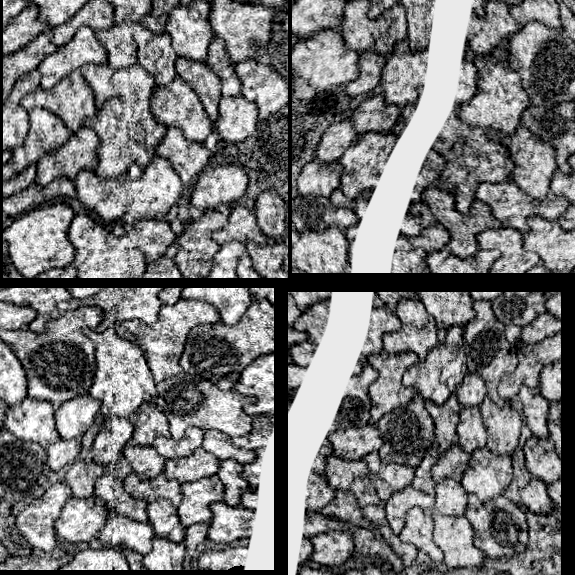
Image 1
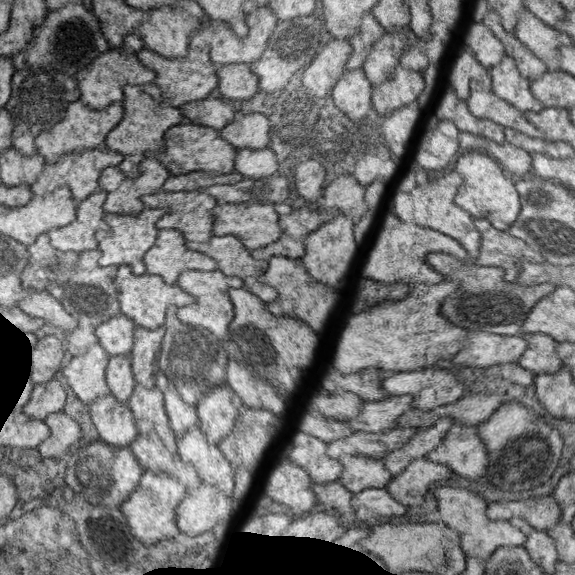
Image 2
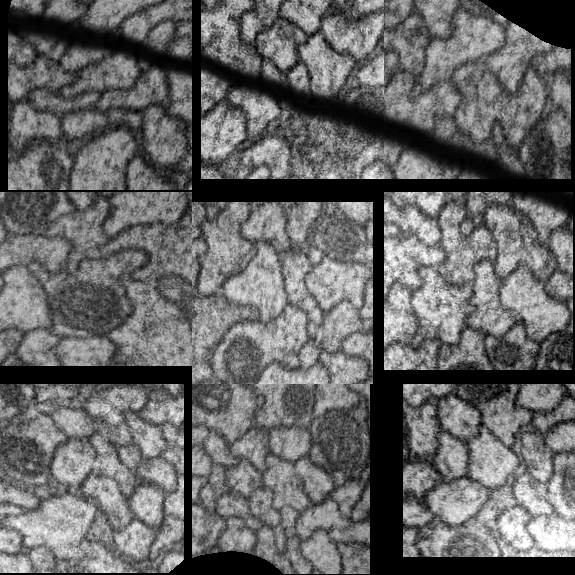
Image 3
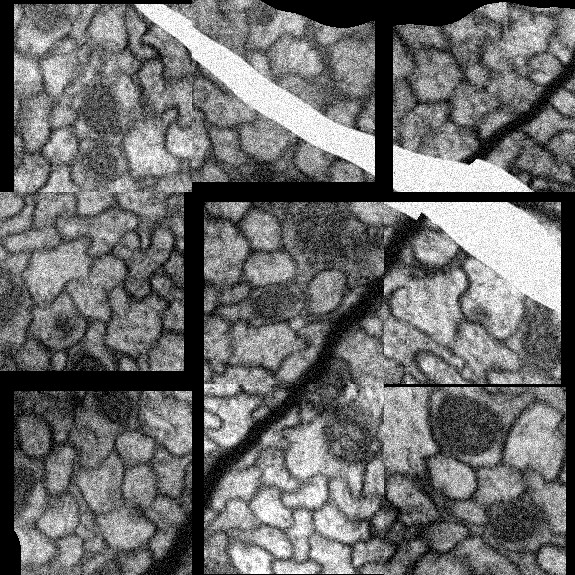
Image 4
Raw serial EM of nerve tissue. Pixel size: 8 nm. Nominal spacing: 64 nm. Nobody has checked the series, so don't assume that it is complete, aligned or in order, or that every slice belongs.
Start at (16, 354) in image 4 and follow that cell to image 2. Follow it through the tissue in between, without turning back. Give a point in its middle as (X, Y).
(41, 306)

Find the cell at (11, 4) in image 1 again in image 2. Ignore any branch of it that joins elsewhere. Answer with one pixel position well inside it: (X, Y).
(545, 9)

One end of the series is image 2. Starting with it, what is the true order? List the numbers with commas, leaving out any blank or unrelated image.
2, 3, 4, 1

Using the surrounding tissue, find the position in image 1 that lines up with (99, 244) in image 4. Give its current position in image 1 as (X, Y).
(516, 221)

